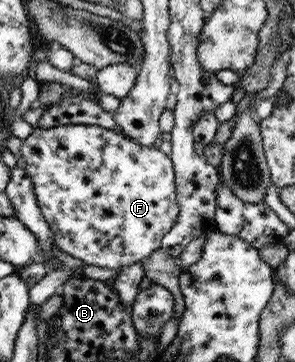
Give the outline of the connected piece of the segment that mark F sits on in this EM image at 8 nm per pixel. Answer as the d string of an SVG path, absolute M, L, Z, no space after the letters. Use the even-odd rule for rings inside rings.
M61 124L53 128L37 127L27 137L27 140L22 141L20 152L26 164L25 170L33 181L33 188L40 211L43 213L44 219L54 234L54 244L63 250L63 252L67 252L67 254L82 260L85 265L92 264L93 266L101 266L101 268L115 268L118 271L120 268L131 266L136 262L142 262L152 252L155 252L162 246L164 236L170 232L178 220L180 206L178 204L174 164L171 157L169 158L167 154L163 154L158 148L147 148L142 144L137 144L129 137L123 135L119 130L107 130L102 126L86 124Z

